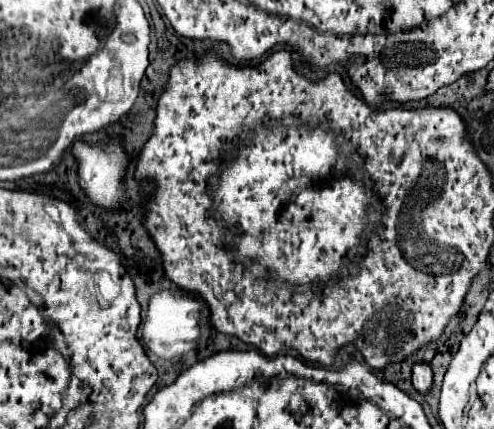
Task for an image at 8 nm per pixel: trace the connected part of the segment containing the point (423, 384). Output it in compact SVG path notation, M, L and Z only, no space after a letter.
M418 363L412 367L412 385L418 393L428 395L428 391L432 389L432 371L428 365Z

